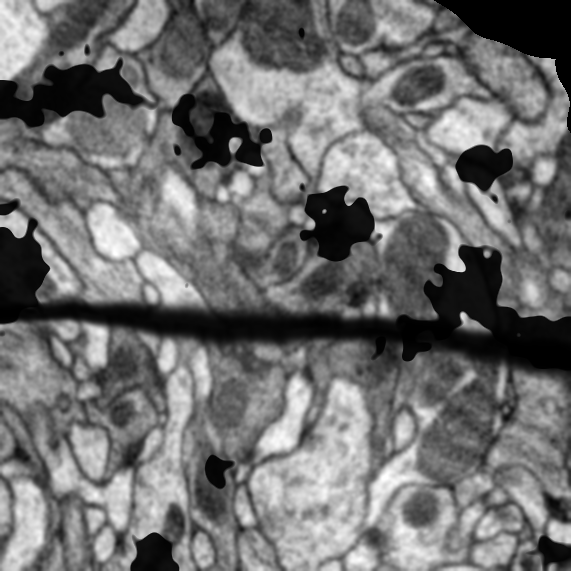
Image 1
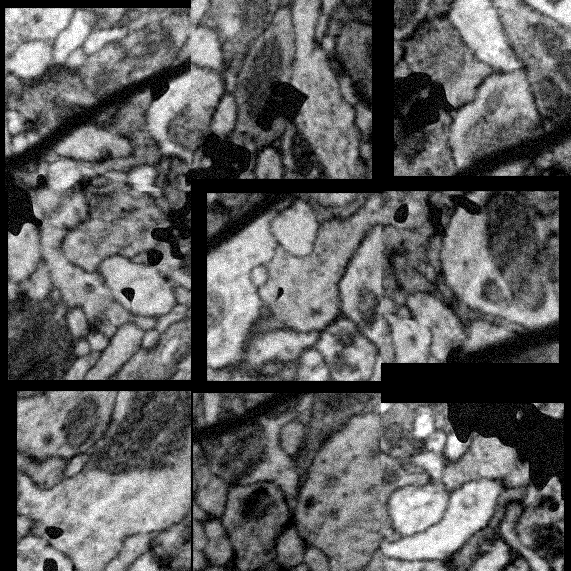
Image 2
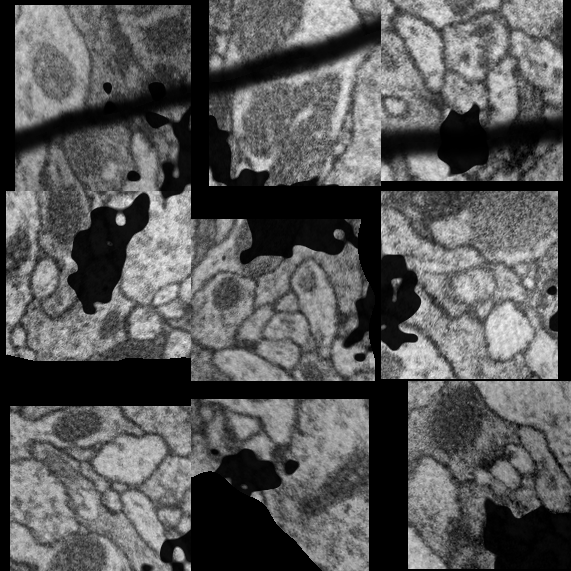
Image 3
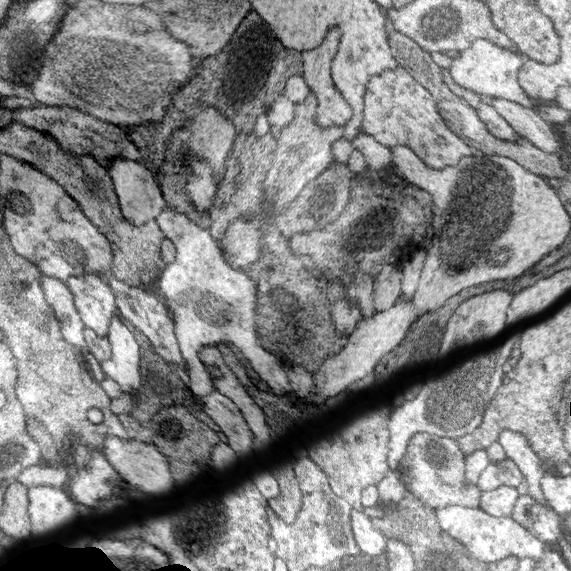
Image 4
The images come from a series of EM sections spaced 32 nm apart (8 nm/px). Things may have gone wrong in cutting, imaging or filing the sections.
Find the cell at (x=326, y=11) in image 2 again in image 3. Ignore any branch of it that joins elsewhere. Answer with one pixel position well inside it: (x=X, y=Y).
(x=45, y=58)

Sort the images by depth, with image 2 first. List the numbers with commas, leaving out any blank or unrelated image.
2, 3, 1, 4

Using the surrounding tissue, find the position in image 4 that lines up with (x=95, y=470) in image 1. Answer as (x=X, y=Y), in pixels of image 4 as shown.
(x=153, y=483)

